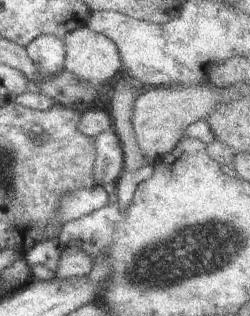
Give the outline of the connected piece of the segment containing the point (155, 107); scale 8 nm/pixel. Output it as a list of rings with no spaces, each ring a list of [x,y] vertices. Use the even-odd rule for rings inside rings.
[[[206,84],[185,86],[183,90],[177,90],[176,86],[144,89],[135,101],[135,110],[131,119],[135,140],[143,156],[155,161],[167,156],[181,142],[186,128],[197,121],[205,120],[220,102],[222,96]]]

